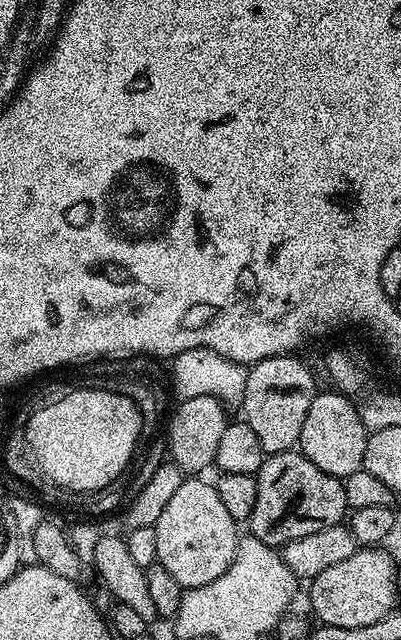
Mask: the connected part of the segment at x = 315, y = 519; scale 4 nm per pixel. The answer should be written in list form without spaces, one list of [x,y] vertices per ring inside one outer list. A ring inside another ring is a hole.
[[[300,450],[288,452],[271,452],[266,455],[257,478],[257,493],[255,494],[255,510],[247,522],[248,531],[259,542],[280,549],[292,540],[307,538],[307,534],[316,534],[318,530],[327,530],[327,526],[335,526],[346,519],[349,503],[345,497],[344,483],[338,477],[327,474],[315,466]]]

